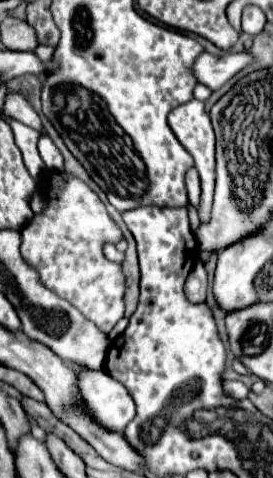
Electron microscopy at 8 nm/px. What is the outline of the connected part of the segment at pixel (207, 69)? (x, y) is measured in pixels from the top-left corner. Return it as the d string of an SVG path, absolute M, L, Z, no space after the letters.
M208 52L200 54L194 64L194 74L200 84L206 84L212 90L222 88L234 74L238 74L242 68L252 64L256 58L250 52L236 52L226 54L222 58L212 56Z

